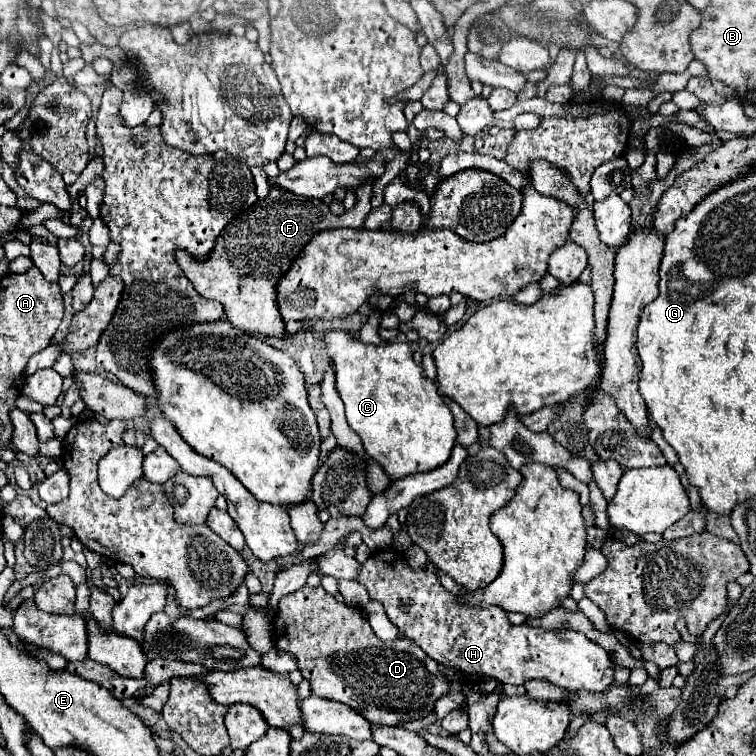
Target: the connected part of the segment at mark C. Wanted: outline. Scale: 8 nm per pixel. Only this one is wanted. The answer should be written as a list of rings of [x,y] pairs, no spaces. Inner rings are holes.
[[[329,330],[323,336],[323,344],[329,360],[335,366],[335,388],[345,404],[347,424],[359,434],[365,452],[377,460],[393,480],[433,470],[449,460],[457,440],[453,416],[439,396],[435,382],[423,374],[421,364],[415,364],[413,350],[407,342],[387,342],[385,346],[375,346],[363,344],[345,330]]]

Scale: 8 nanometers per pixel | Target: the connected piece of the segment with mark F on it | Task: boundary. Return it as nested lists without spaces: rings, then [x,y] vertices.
[[[373,180],[355,192],[357,206],[363,206],[363,210],[353,208],[341,216],[333,214],[319,198],[299,198],[285,190],[271,190],[265,200],[257,200],[255,206],[249,206],[241,216],[223,228],[223,234],[215,242],[215,250],[211,250],[211,258],[199,262],[199,258],[191,258],[187,250],[175,250],[175,258],[203,298],[223,304],[225,316],[235,328],[253,336],[263,334],[285,338],[285,324],[275,302],[277,282],[287,272],[293,258],[299,256],[303,246],[317,232],[339,226],[363,226],[367,214],[371,212],[372,186]]]

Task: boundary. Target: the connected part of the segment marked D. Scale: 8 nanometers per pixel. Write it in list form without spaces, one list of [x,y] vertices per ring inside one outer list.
[[[303,586],[279,600],[275,616],[275,646],[297,660],[297,668],[309,682],[311,694],[347,704],[373,724],[397,726],[401,722],[423,718],[433,710],[435,700],[449,690],[449,682],[443,680],[437,662],[431,660],[415,642],[409,638],[395,638],[393,642],[379,640],[357,608],[329,596],[321,586]]]

